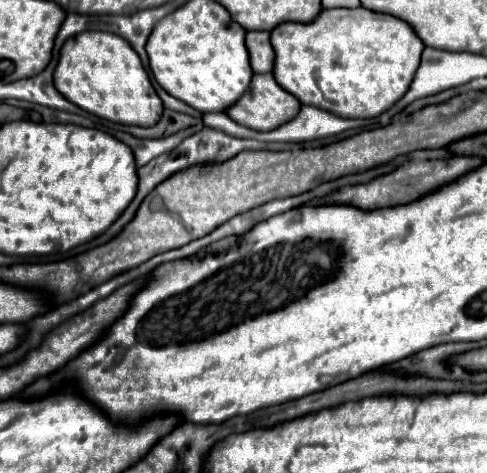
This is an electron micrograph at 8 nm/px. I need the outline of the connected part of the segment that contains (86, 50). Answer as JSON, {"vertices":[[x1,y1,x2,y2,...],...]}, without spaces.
{"vertices":[[86,30,68,38,60,48,60,58,54,68,54,86,78,108,112,122,150,126,162,116,162,100,154,92,138,54,112,32]]}

